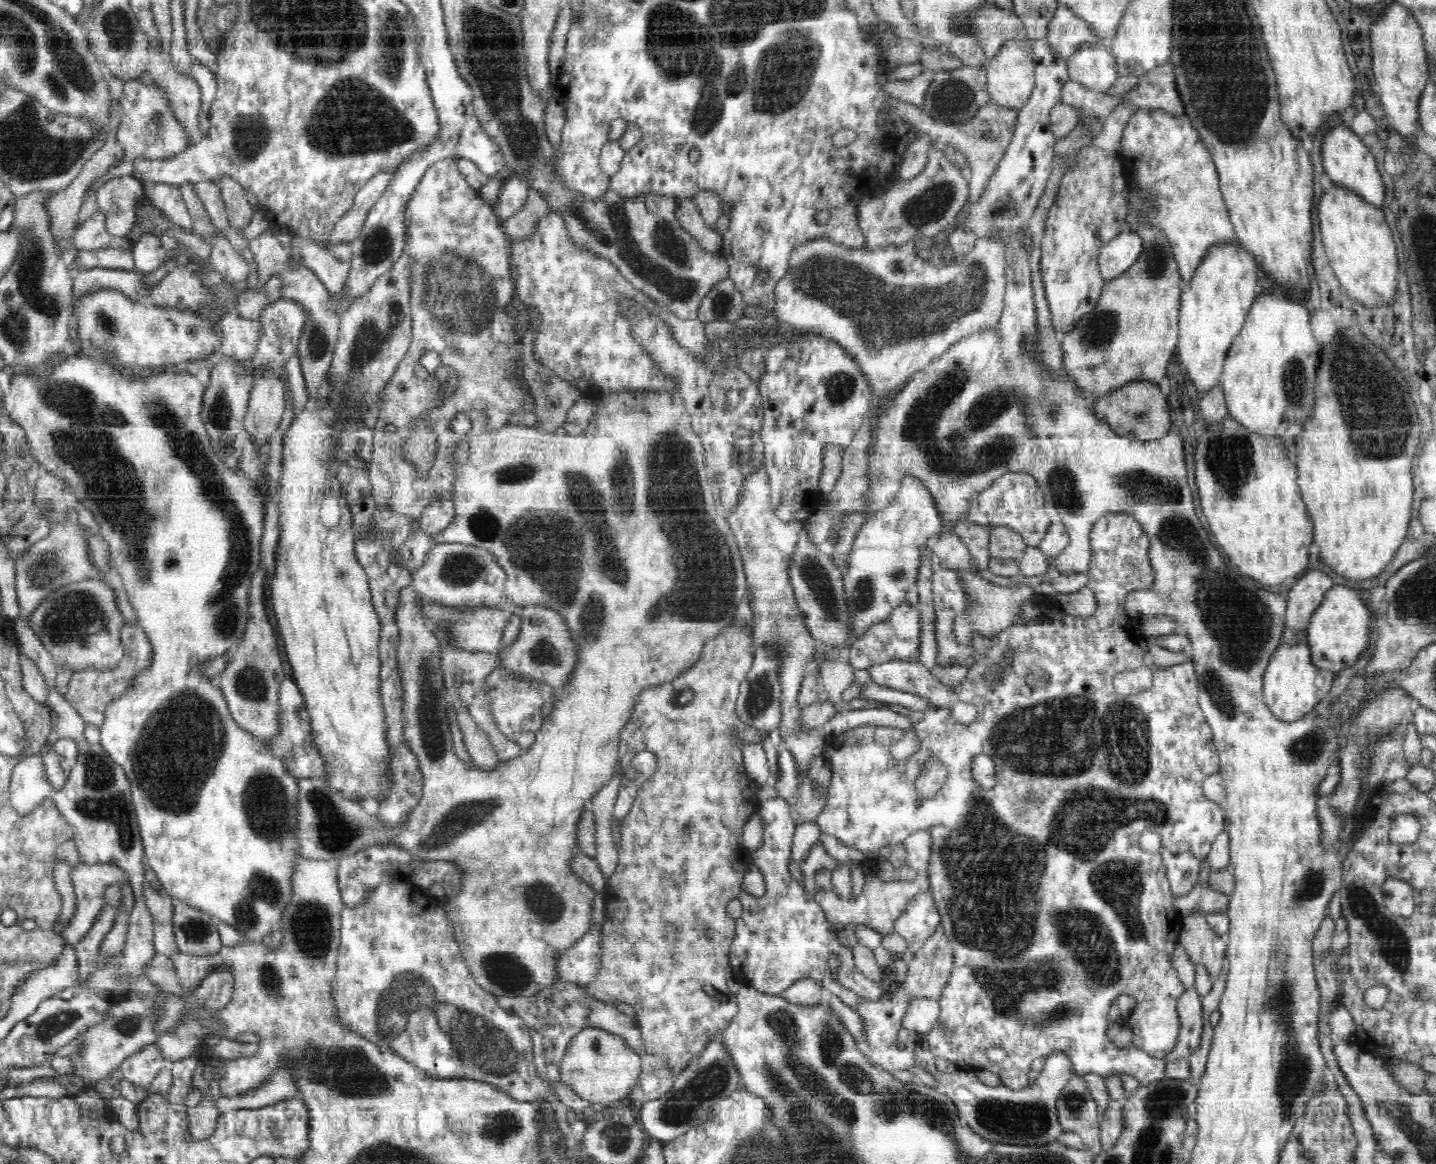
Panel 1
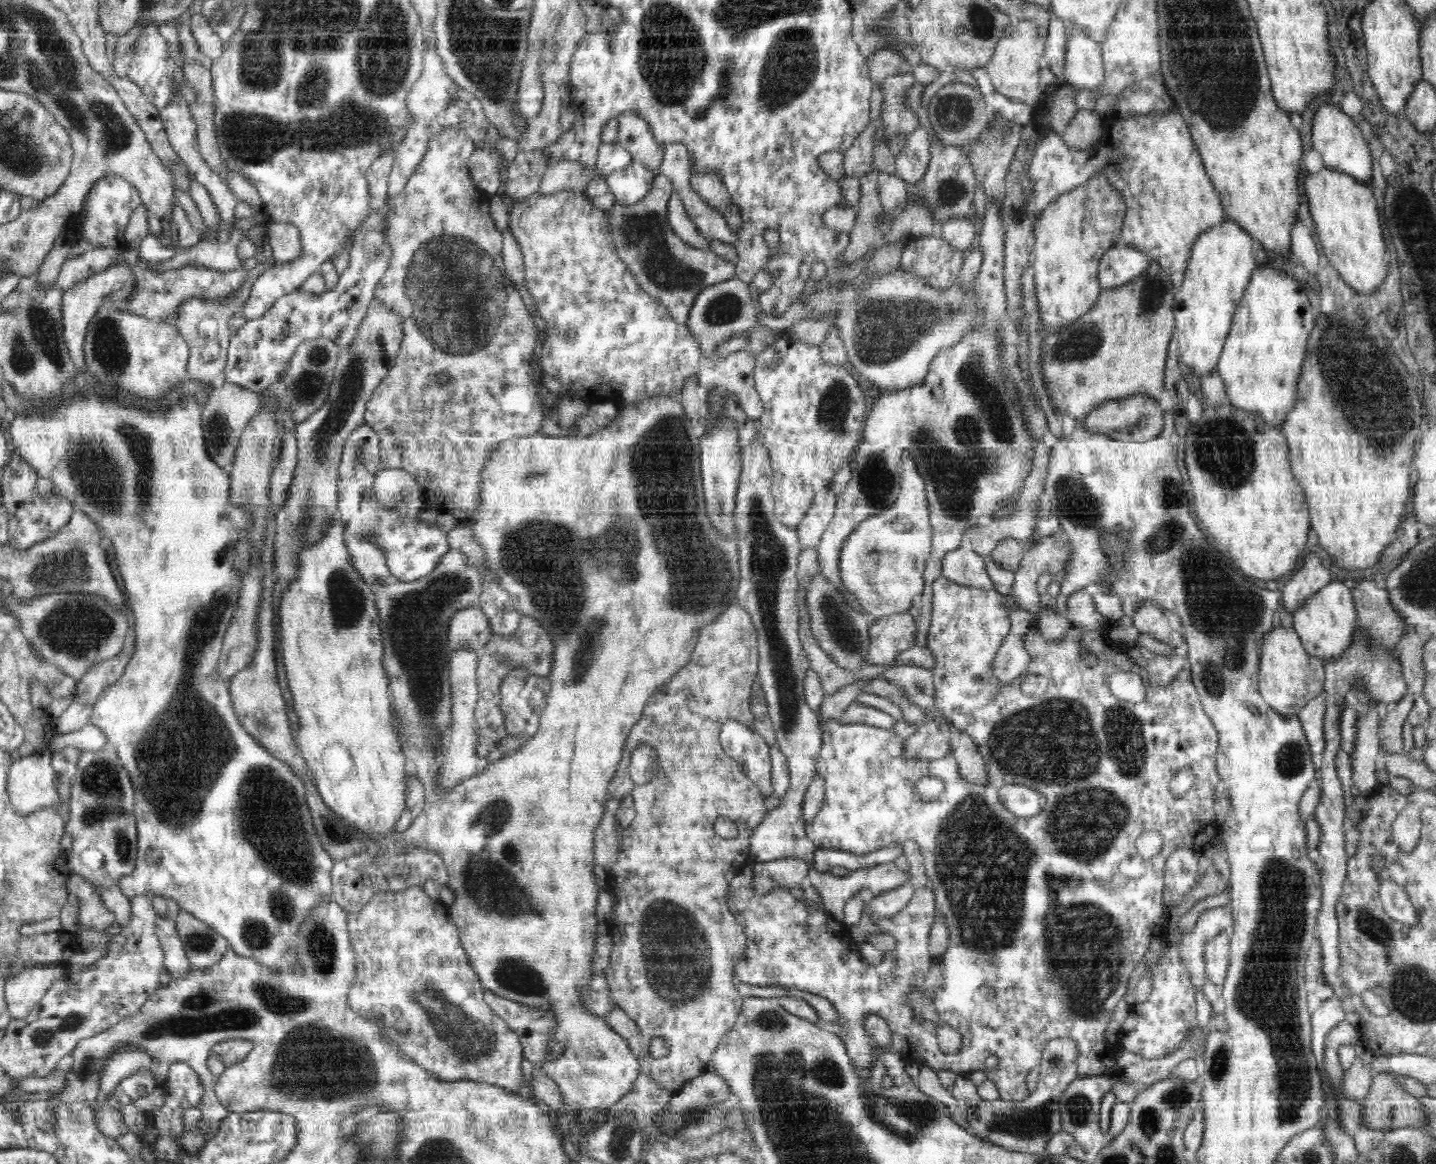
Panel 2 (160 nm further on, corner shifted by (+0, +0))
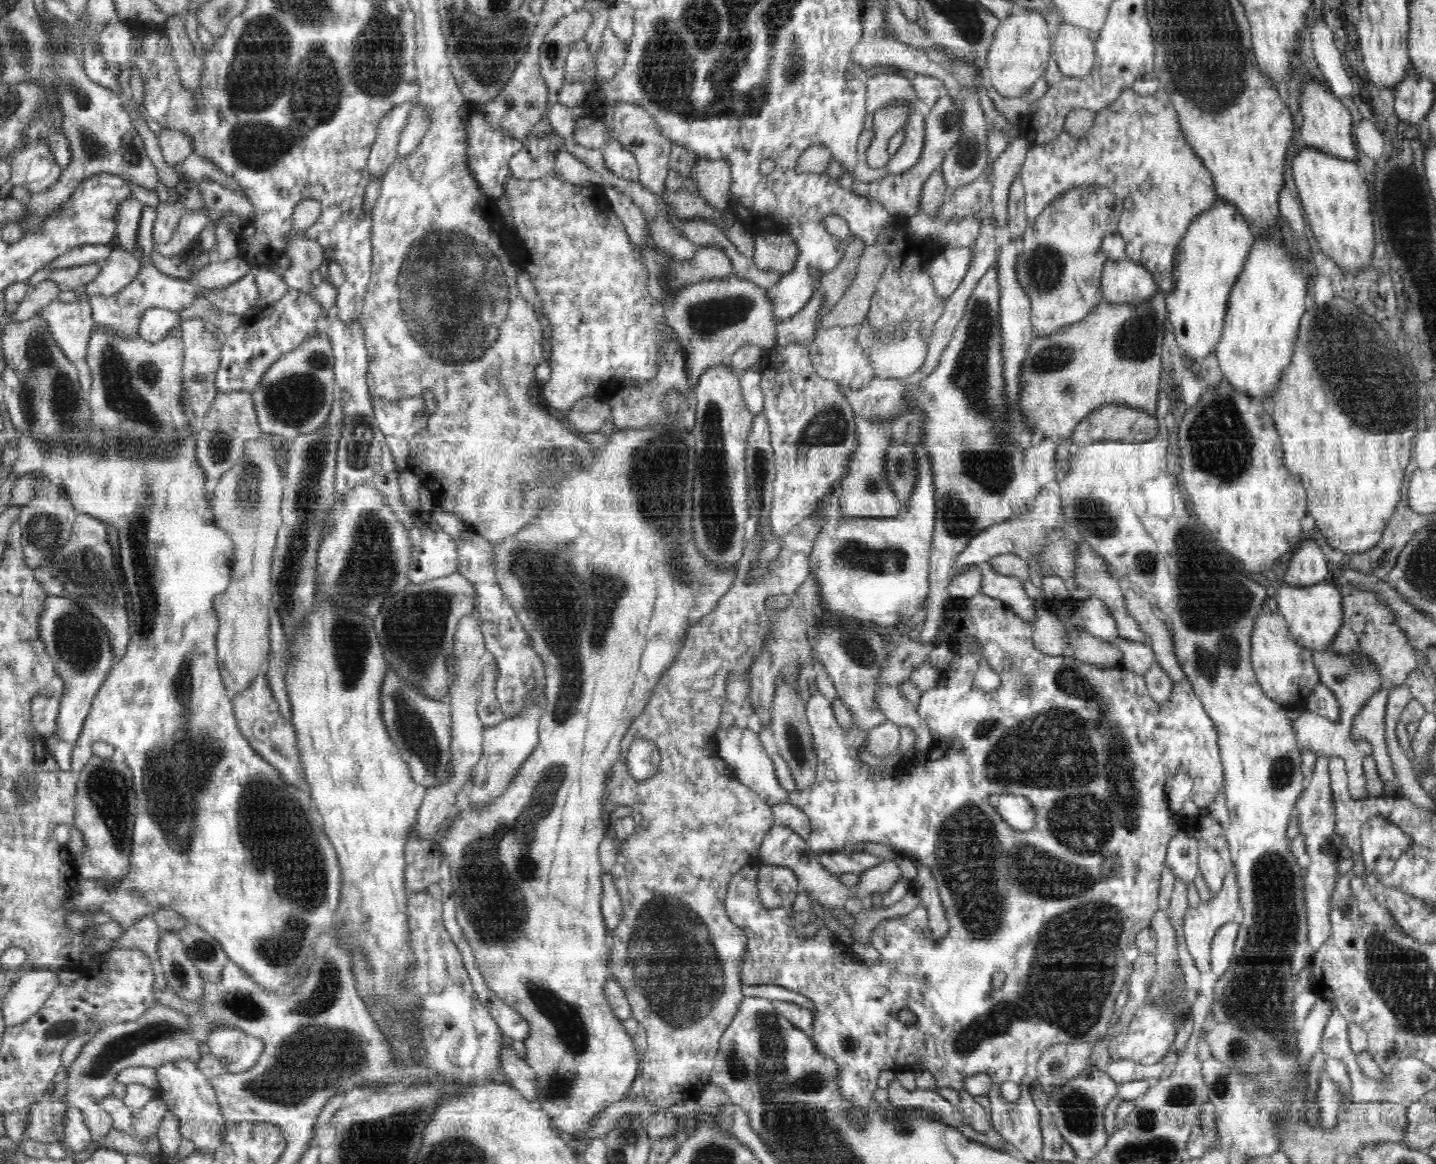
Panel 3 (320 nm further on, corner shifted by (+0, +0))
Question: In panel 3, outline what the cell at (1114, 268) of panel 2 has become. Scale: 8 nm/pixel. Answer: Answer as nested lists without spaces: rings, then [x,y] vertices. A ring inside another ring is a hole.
[[[1108,260],[1101,276],[1103,300],[1107,304],[1142,304],[1148,302],[1159,286],[1152,274],[1133,260]]]

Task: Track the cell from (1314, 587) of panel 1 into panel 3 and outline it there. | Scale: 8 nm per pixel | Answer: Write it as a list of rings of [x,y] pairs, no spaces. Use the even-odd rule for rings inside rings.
[[[1314,541],[1302,544],[1288,562],[1286,582],[1292,586],[1307,587],[1329,581],[1328,560]]]

